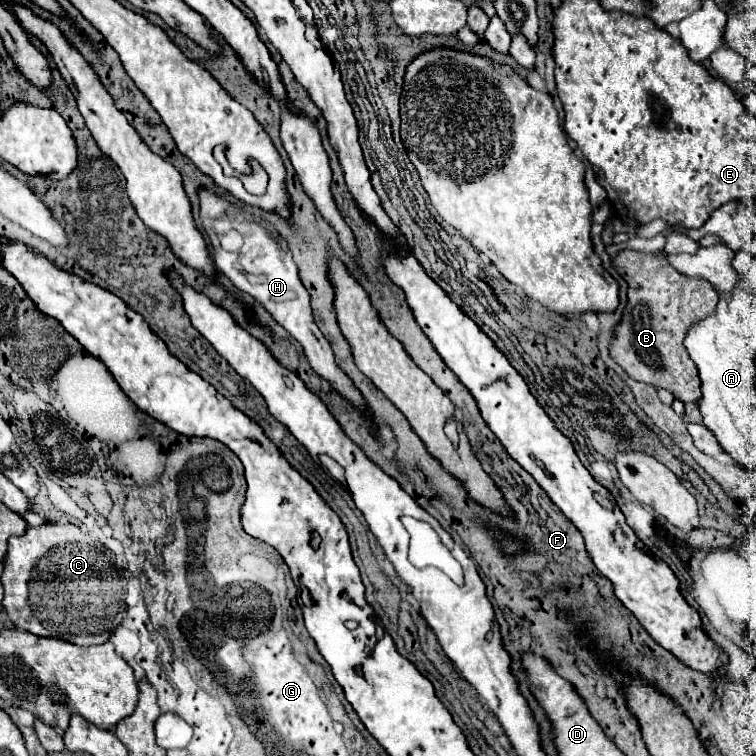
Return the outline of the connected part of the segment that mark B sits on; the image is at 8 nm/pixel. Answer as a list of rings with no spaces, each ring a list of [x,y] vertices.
[[[621,250],[613,258],[613,268],[619,274],[623,274],[629,288],[627,288],[625,312],[621,316],[621,322],[613,328],[615,336],[613,336],[613,342],[609,344],[611,358],[629,374],[629,378],[653,384],[657,388],[665,388],[681,402],[693,402],[693,400],[701,398],[699,370],[695,368],[693,360],[689,358],[689,354],[683,346],[683,340],[695,322],[699,322],[715,312],[715,306],[719,302],[719,294],[713,290],[713,286],[709,282],[687,278],[681,272],[677,272],[665,258],[655,258],[645,252]]]

